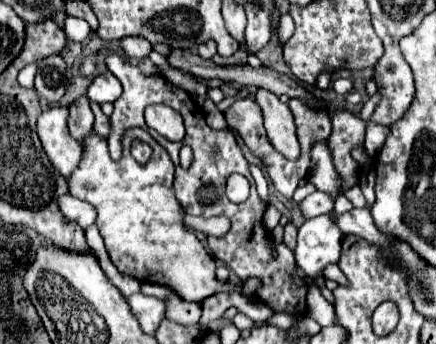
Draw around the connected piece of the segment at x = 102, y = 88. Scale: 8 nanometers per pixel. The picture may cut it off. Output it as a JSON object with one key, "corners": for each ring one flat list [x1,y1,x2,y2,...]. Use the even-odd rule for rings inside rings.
{"corners":[[111,72,95,76,95,80,91,82,91,86,87,90,89,100,97,102,97,104,115,102,119,98,119,94,121,94,121,82]]}

